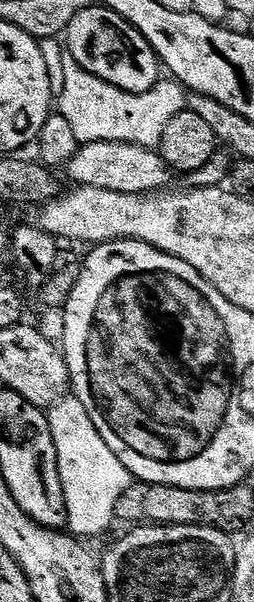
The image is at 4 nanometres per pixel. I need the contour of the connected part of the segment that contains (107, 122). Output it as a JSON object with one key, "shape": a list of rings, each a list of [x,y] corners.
{"shape":[[[64,53],[65,88],[57,96],[58,113],[69,120],[81,144],[88,142],[124,142],[138,146],[158,147],[165,128],[177,112],[187,109],[188,91],[174,80],[161,80],[149,92],[125,92],[113,84],[105,84],[97,76],[85,72],[73,56]]]}

